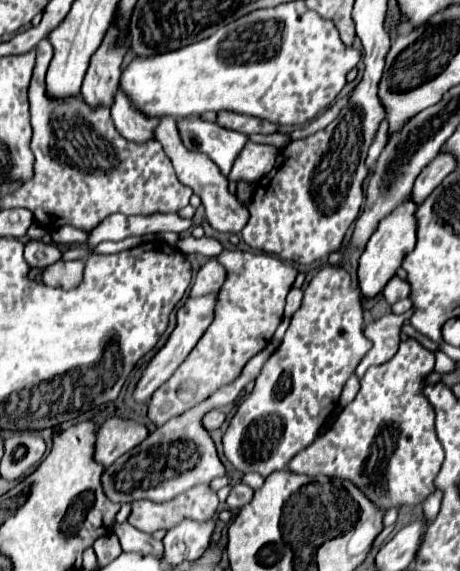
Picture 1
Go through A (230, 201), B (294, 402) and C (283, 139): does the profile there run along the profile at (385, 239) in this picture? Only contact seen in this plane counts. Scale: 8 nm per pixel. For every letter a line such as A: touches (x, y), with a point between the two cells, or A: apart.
A: apart
B: touches (359, 293)
C: apart

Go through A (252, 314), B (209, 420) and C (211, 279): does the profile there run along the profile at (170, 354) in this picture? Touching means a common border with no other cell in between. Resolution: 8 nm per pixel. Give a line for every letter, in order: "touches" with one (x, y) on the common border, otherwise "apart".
A: touches (190, 351)
B: apart
C: touches (203, 295)

